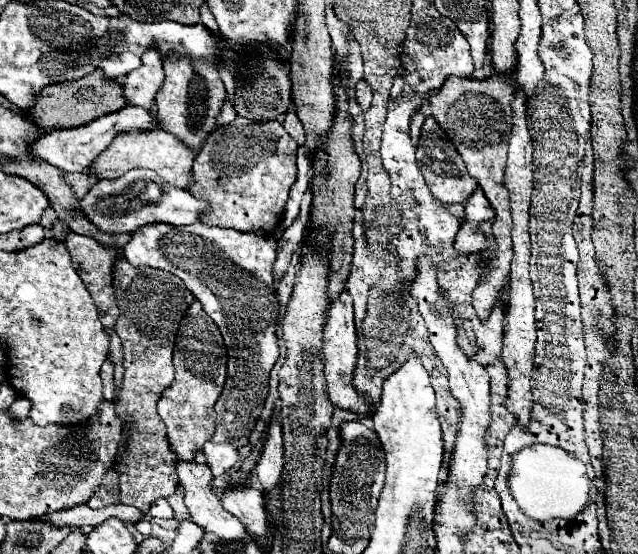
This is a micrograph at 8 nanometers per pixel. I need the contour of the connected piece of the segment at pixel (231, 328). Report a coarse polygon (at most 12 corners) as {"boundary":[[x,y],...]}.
{"boundary":[[145,225],[165,269],[221,329],[213,443],[249,445],[279,357],[271,237]]}

